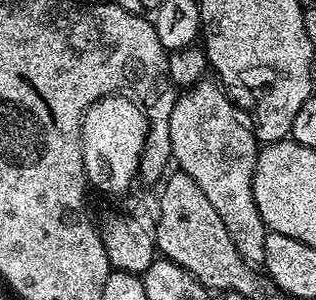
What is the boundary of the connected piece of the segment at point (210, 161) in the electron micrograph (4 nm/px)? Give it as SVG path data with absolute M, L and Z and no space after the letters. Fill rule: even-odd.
M204 78L195 87L176 95L173 114L169 114L169 142L178 171L189 174L201 186L213 210L225 222L225 230L229 230L229 238L233 238L241 258L250 268L262 269L268 230L253 198L253 170L260 145L254 131L231 103L231 97L214 79Z

